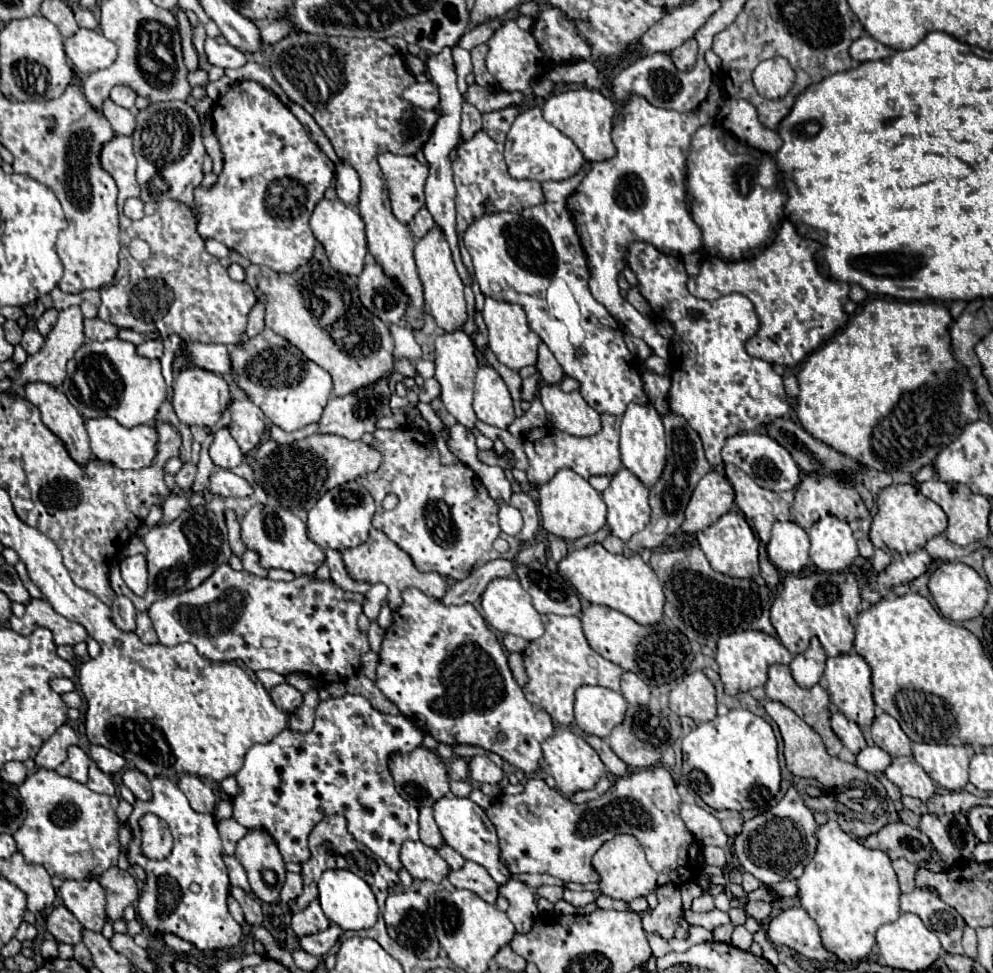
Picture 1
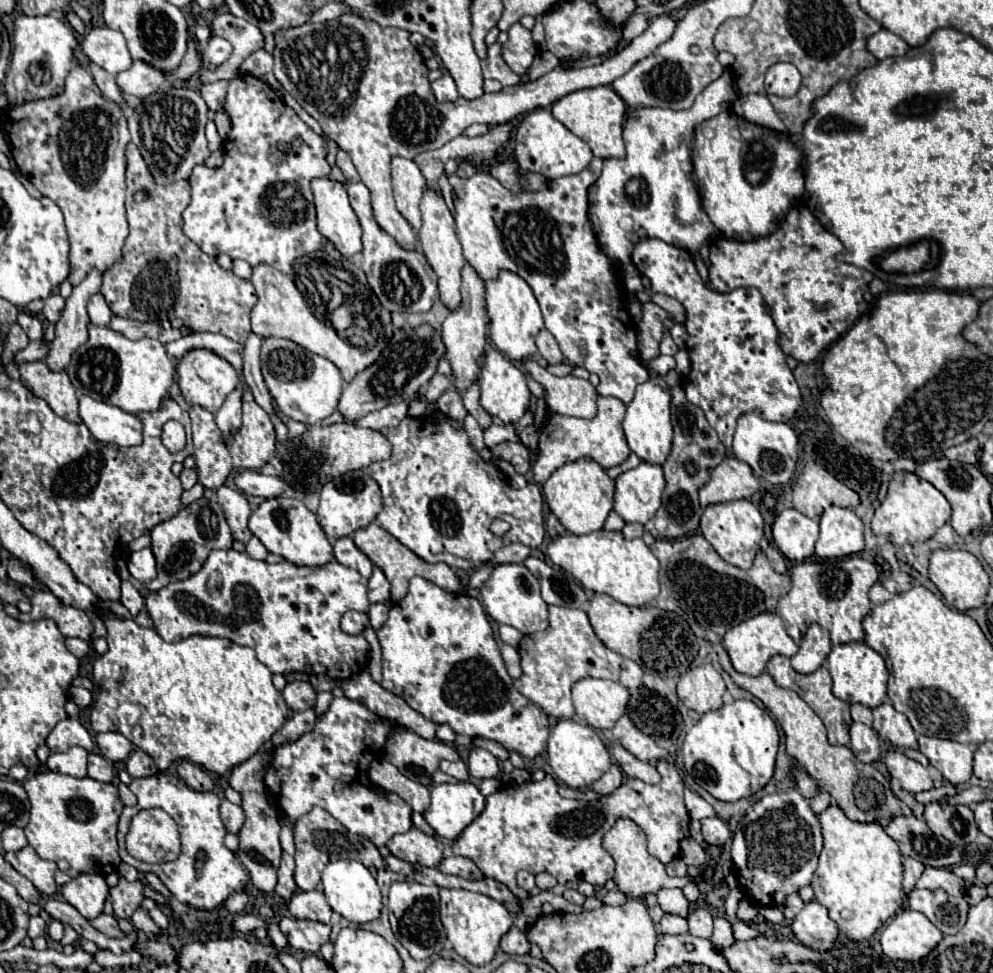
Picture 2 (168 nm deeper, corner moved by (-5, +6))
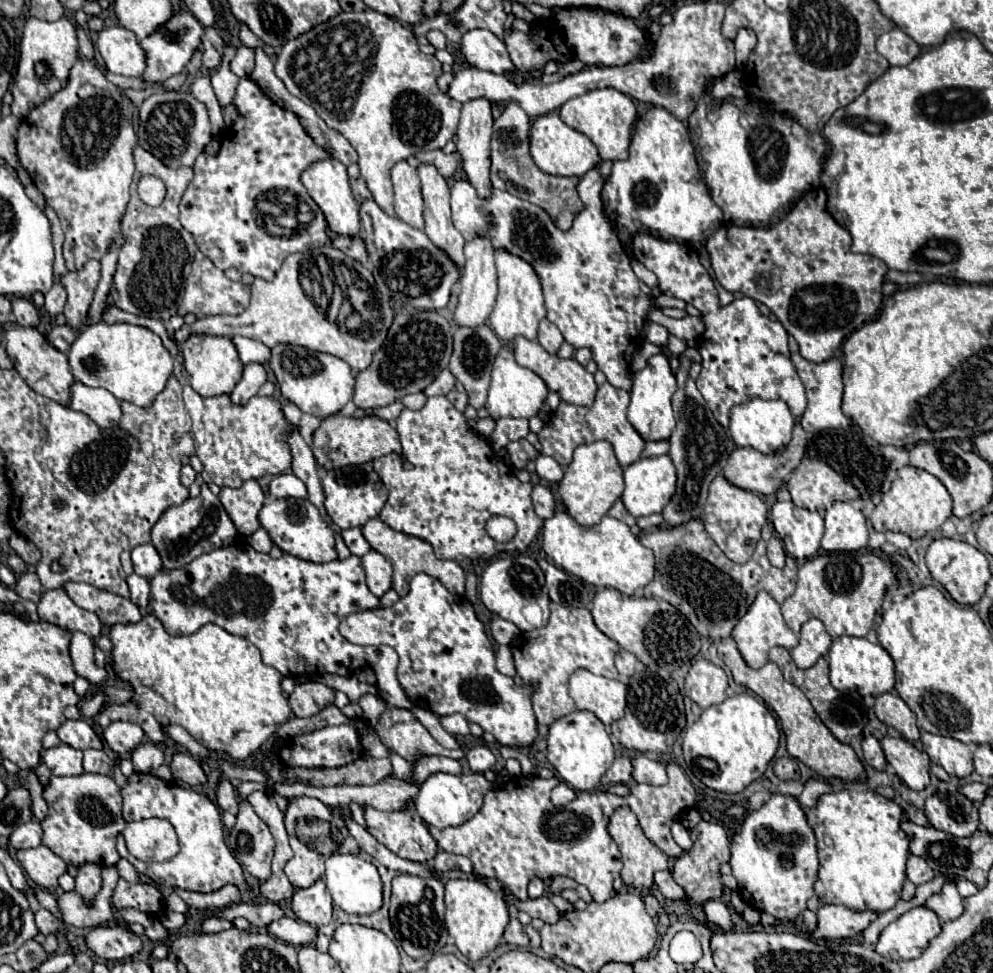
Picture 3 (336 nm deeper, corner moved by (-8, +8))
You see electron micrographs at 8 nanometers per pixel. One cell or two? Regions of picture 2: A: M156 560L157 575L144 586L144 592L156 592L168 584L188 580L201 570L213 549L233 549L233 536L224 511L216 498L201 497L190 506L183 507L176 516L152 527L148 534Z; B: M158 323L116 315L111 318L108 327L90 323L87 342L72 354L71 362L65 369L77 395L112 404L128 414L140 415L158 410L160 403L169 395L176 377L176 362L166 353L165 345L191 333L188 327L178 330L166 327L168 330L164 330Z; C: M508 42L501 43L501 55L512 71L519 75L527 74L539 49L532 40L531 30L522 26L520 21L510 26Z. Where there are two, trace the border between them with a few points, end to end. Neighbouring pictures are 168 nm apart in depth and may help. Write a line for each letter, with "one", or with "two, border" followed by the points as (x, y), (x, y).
A: one
B: two, border (108, 327), (128, 338), (138, 339), (147, 336), (159, 340), (164, 345)
C: one

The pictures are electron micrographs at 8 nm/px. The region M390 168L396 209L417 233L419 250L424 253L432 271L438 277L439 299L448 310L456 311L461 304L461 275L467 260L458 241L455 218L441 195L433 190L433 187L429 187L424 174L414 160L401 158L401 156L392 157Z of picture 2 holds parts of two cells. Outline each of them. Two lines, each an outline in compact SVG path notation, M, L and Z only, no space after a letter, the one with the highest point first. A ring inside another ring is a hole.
M392 157L390 168L396 209L417 232L421 227L419 206L429 184L414 160Z
M433 187L426 189L420 204L421 227L417 231L418 246L427 258L428 264L438 277L437 293L442 304L448 310L456 311L461 304L461 275L467 260L463 255L463 248L458 241L455 218L448 210L445 200Z

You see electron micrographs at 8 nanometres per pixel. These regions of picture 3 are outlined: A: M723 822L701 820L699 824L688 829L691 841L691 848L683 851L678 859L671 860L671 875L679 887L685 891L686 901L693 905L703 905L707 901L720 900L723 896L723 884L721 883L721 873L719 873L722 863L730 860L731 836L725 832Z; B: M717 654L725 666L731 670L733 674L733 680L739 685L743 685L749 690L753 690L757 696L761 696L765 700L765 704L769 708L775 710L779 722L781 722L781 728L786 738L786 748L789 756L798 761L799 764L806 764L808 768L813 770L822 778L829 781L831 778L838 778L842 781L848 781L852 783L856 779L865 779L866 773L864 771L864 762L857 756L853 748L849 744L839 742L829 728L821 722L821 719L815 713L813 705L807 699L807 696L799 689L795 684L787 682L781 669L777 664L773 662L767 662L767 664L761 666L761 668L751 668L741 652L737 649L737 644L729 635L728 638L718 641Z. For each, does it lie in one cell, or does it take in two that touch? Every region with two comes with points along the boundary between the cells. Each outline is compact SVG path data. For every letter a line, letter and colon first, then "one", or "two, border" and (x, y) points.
A: one
B: one

